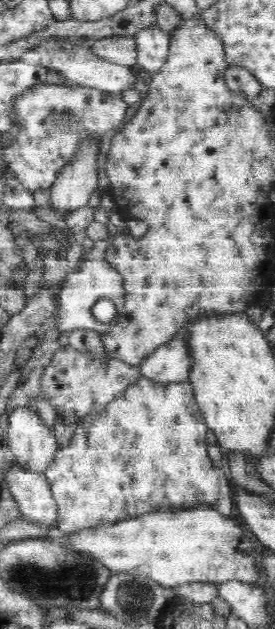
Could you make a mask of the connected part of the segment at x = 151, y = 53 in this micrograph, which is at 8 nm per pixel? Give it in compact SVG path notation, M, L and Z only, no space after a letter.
M155 26L139 31L135 39L136 63L148 72L151 78L151 74L156 73L167 62L170 51L170 36Z

